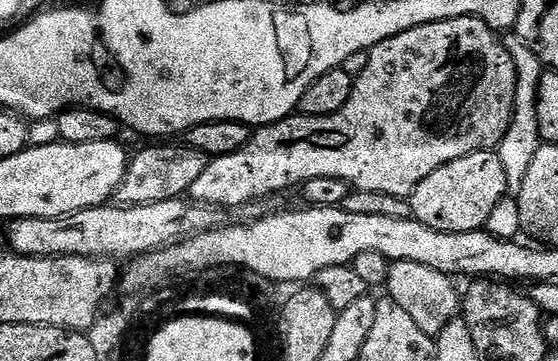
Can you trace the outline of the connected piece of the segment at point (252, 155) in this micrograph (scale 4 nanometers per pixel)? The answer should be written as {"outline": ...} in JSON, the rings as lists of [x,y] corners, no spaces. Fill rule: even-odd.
{"outline":[[[460,16],[454,20],[436,20],[430,24],[420,24],[411,30],[403,30],[403,34],[395,34],[383,42],[379,42],[374,48],[369,49],[370,61],[363,74],[356,76],[351,90],[351,98],[343,110],[339,110],[330,116],[302,116],[294,114],[277,120],[274,124],[266,124],[258,127],[250,135],[247,146],[235,154],[226,156],[214,156],[209,164],[199,174],[195,186],[191,186],[188,195],[201,204],[215,204],[226,210],[239,208],[243,204],[249,204],[252,200],[261,200],[264,196],[273,196],[276,192],[285,192],[288,188],[296,189],[306,184],[311,178],[339,178],[347,181],[358,192],[382,192],[392,196],[403,196],[408,198],[427,178],[427,174],[435,174],[439,166],[447,162],[455,162],[455,158],[463,158],[467,154],[476,152],[488,152],[496,149],[503,142],[503,134],[511,126],[513,107],[515,106],[515,90],[517,89],[517,71],[511,54],[505,48],[504,39],[488,24],[482,22],[479,16]]]}

